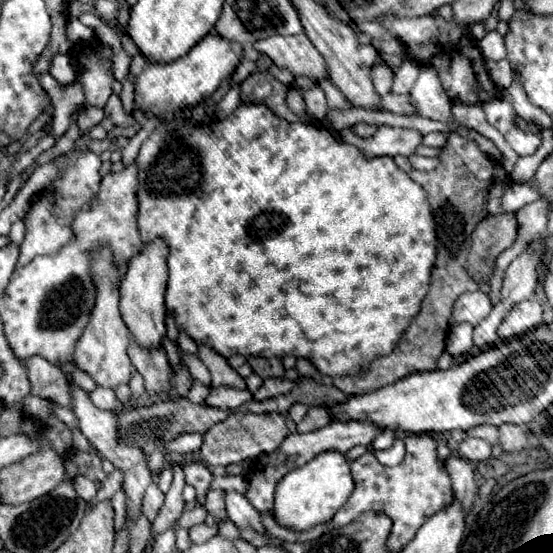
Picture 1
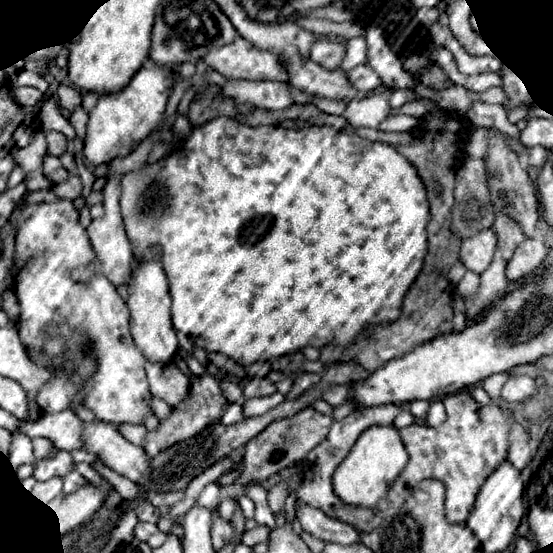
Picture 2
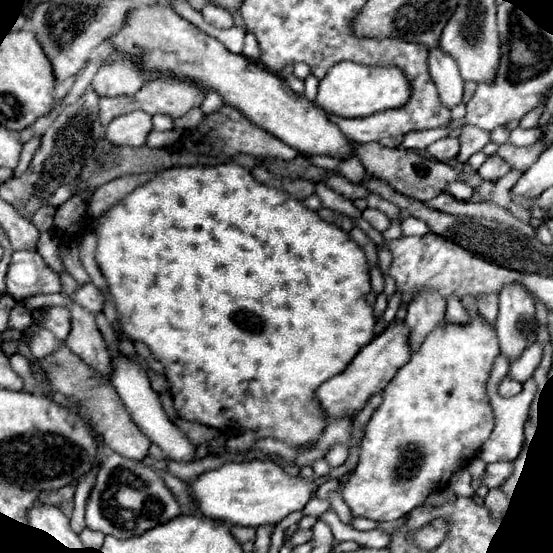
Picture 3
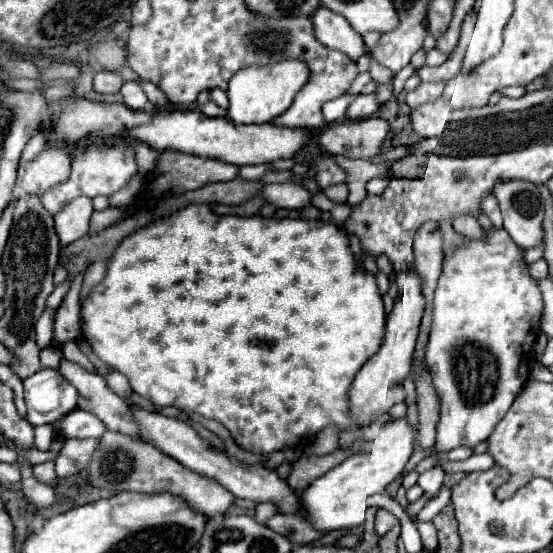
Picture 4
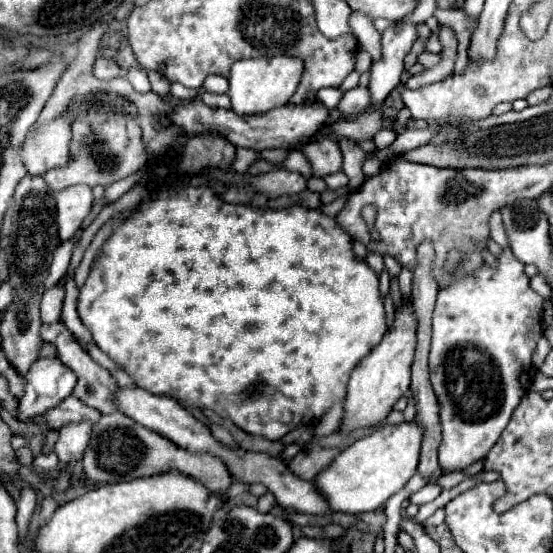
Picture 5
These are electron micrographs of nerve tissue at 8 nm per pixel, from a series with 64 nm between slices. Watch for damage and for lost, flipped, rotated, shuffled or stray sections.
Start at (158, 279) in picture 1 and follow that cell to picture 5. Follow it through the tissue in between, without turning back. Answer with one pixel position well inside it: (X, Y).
(383, 377)

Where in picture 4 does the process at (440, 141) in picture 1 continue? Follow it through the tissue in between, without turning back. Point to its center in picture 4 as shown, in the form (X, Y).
(49, 396)

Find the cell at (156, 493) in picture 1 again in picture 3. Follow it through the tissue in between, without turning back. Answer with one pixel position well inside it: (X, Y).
(519, 159)

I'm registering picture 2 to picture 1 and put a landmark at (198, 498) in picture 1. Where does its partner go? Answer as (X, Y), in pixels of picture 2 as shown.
(259, 511)

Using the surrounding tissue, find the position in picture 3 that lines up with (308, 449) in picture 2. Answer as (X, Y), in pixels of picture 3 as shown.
(395, 148)

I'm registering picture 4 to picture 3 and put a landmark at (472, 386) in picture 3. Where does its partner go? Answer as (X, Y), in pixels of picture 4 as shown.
(502, 278)

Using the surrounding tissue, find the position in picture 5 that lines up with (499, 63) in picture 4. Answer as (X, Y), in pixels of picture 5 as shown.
(497, 76)

